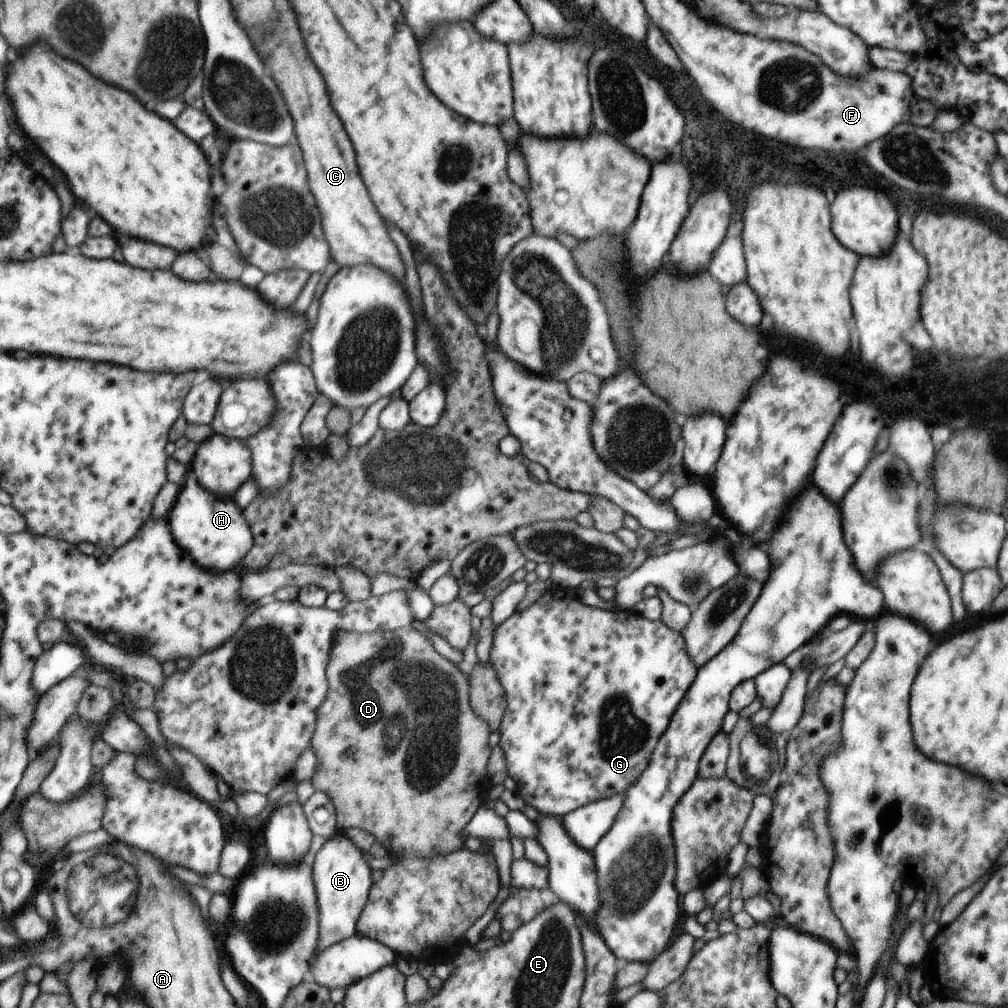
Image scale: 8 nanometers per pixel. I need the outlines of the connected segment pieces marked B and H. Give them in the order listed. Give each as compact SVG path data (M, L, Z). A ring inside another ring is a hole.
M341 832L333 835L330 839L326 840L326 843L323 845L323 848L315 855L314 858L314 879L315 879L315 884L316 884L316 889L317 889L317 894L318 894L318 903L319 903L319 908L320 908L320 948L318 949L318 954L319 956L321 951L324 951L326 948L332 947L334 944L340 943L341 941L347 940L349 937L352 937L353 935L356 934L356 922L357 919L360 918L361 911L363 910L365 904L368 903L368 898L369 895L371 894L371 888L375 886L377 880L373 878L373 868L369 866L369 857L371 857L367 852L362 851L359 849L355 844L345 835Z
M190 467L186 470L182 489L170 512L169 523L176 543L185 554L194 558L194 563L210 571L231 571L243 563L245 556L253 548L255 536L244 509L234 497L213 494L197 480L197 474Z

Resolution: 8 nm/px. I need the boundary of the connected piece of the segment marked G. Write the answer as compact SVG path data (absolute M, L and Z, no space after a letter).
M551 590L539 597L524 610L516 611L509 618L497 625L492 633L492 645L487 662L496 669L496 677L507 697L507 710L500 720L498 728L500 738L498 745L503 751L507 776L519 784L523 784L515 792L521 796L524 804L532 806L539 815L551 815L561 818L568 812L576 810L585 804L593 803L593 800L601 800L626 792L636 780L644 773L651 761L652 752L660 741L660 737L668 729L672 716L688 693L693 680L696 679L696 666L683 646L684 638L679 632L671 632L667 626L663 626L660 620L651 621L634 614L631 611L600 610L581 604L579 600L571 598L559 598Z

